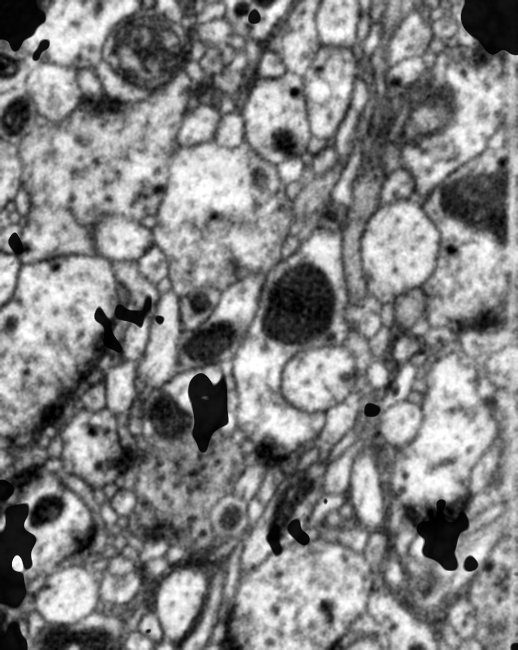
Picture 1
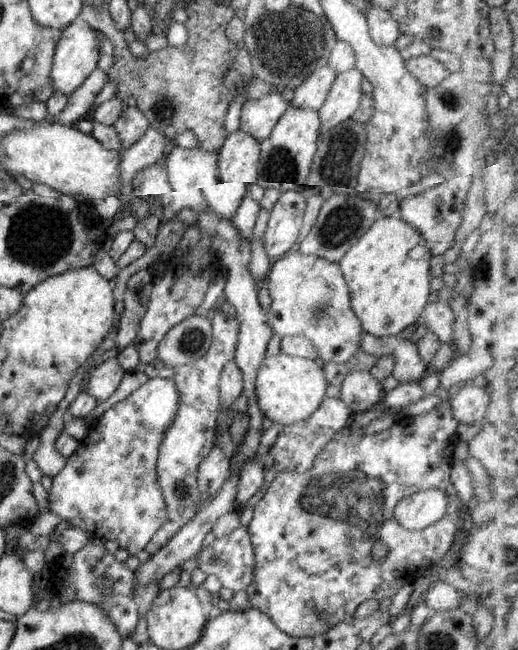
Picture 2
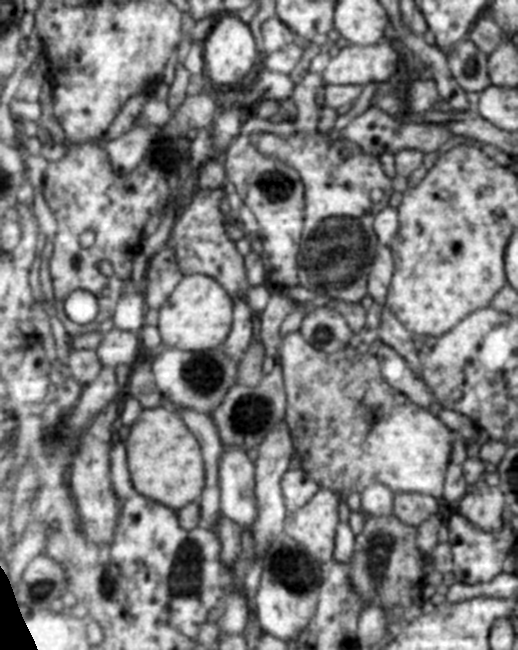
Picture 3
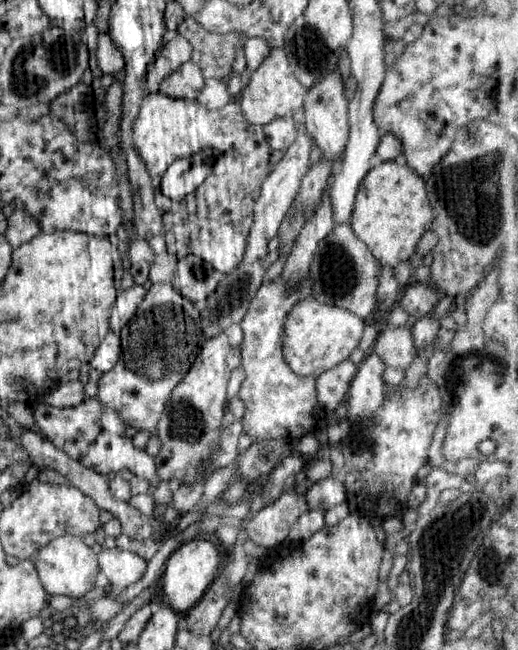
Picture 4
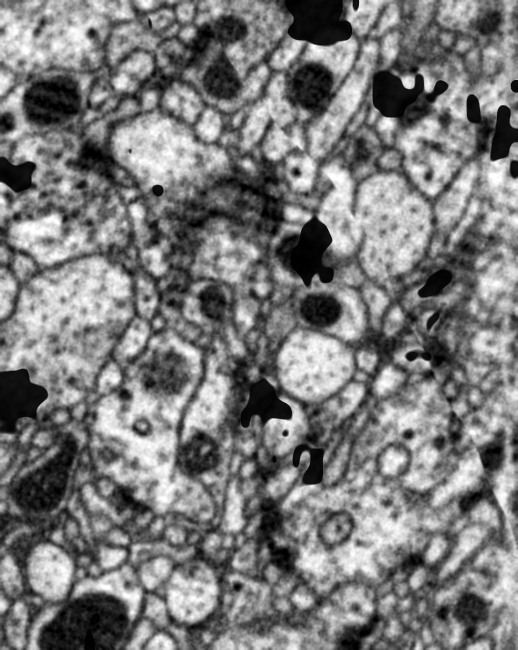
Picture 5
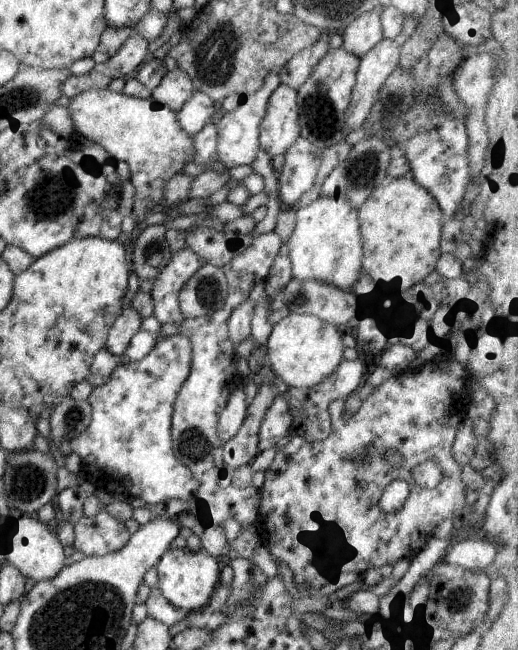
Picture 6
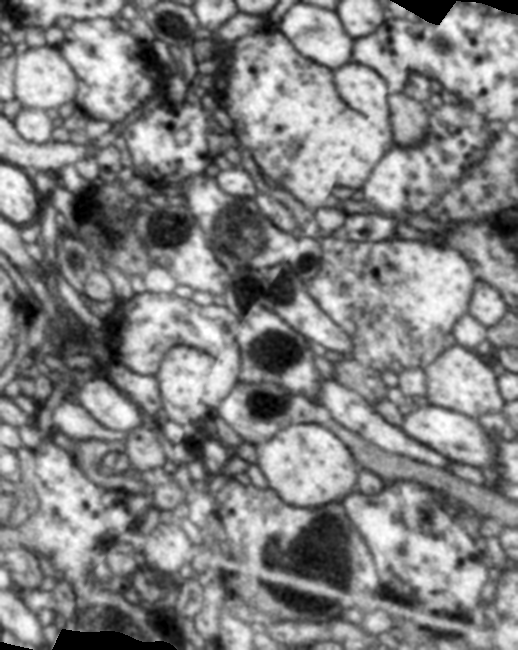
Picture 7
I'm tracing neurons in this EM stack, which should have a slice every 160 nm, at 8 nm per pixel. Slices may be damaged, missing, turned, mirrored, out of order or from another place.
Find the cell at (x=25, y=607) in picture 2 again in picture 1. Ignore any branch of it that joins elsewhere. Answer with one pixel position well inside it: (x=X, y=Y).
(x=68, y=595)

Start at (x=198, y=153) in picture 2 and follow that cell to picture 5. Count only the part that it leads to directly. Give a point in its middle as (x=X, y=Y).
(x=260, y=114)

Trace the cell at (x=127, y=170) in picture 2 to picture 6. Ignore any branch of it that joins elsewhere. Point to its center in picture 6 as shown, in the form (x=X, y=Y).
(x=197, y=111)

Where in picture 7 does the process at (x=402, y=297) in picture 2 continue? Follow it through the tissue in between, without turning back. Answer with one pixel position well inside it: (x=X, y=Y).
(x=306, y=464)

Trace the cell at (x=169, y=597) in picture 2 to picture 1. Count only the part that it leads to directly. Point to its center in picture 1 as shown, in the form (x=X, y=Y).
(x=180, y=597)

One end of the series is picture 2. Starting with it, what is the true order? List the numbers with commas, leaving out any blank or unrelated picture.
2, 6, 5, 3, 4, 7, 1

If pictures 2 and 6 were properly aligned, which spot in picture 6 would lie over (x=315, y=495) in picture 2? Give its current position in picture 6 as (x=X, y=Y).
(x=329, y=451)

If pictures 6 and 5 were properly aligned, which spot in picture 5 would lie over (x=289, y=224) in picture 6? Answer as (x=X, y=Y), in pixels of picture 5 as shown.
(x=295, y=234)

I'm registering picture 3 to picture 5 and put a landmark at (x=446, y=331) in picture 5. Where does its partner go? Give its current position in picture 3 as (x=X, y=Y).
(x=74, y=382)

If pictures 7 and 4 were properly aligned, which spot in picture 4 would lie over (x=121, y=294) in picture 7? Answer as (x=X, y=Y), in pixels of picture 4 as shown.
(x=254, y=436)

